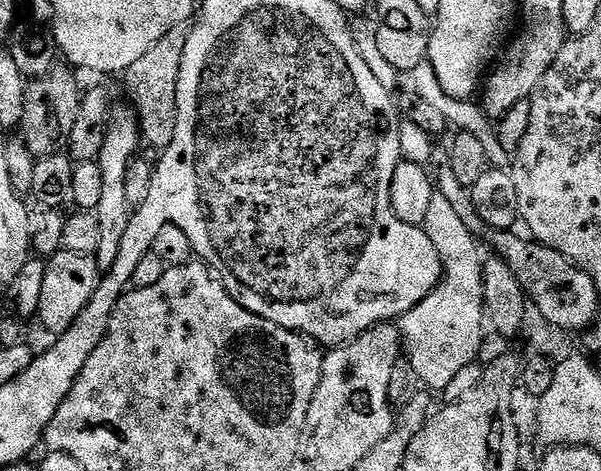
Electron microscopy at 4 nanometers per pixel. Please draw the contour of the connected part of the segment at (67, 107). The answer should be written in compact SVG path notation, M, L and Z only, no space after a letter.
M64 66L54 67L41 78L32 80L25 88L19 135L35 157L59 155L70 146L69 138L75 127L76 114L79 113L83 87L77 84L76 77L72 75L74 72L68 66Z

